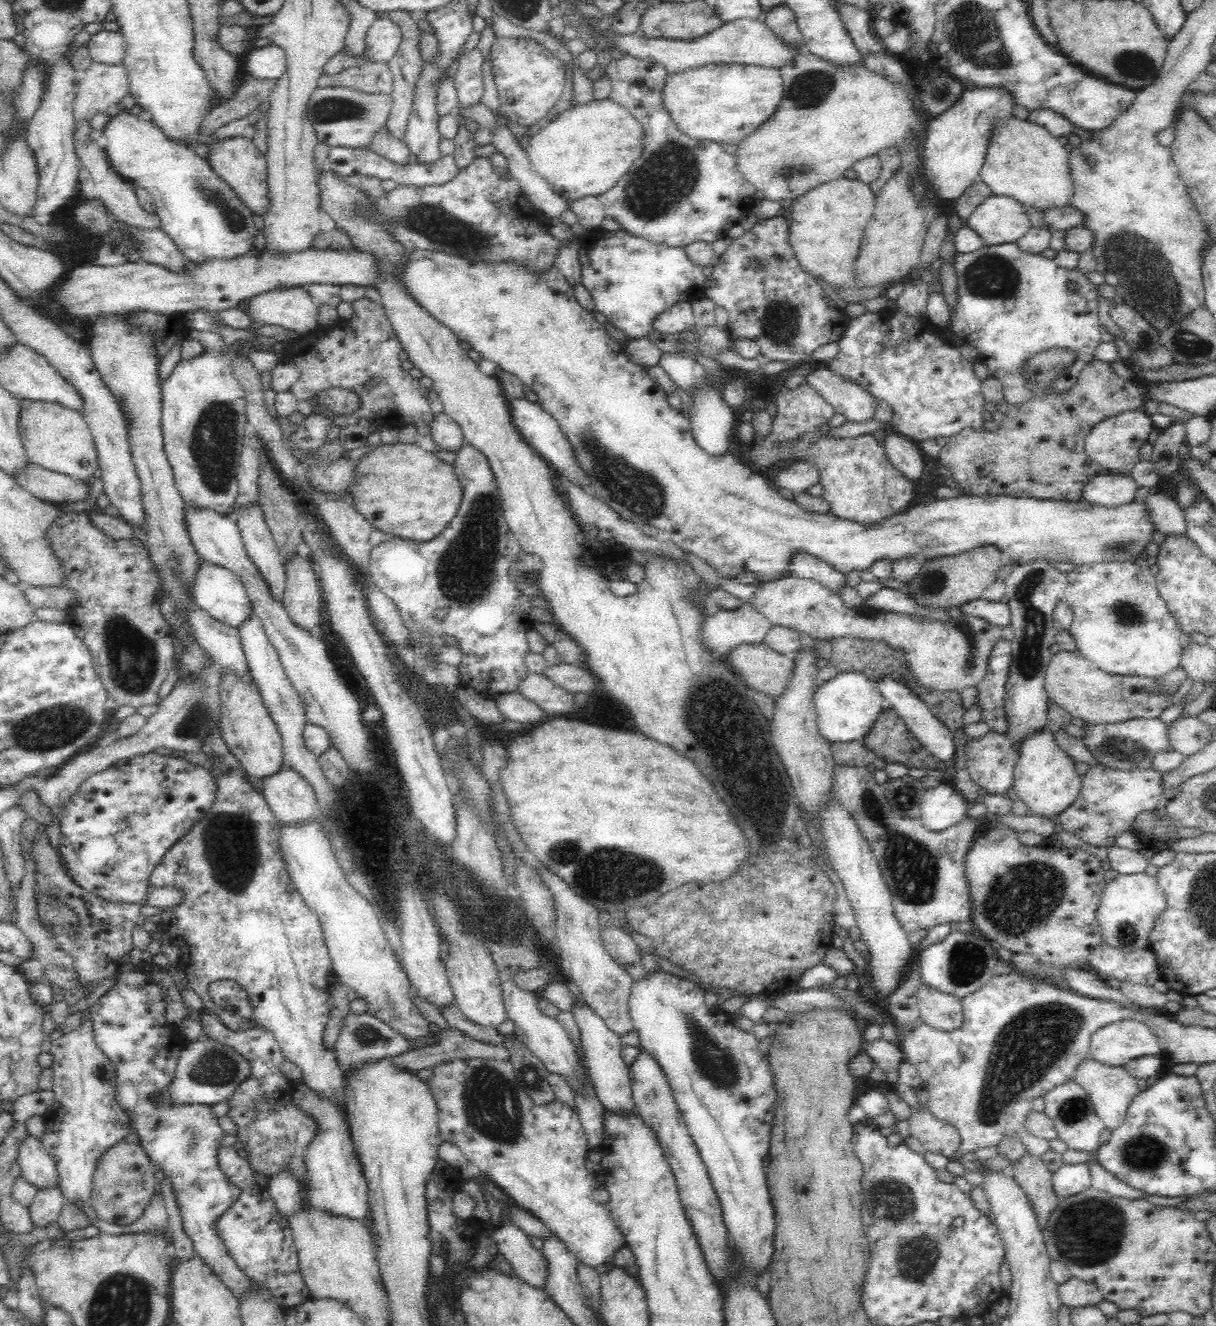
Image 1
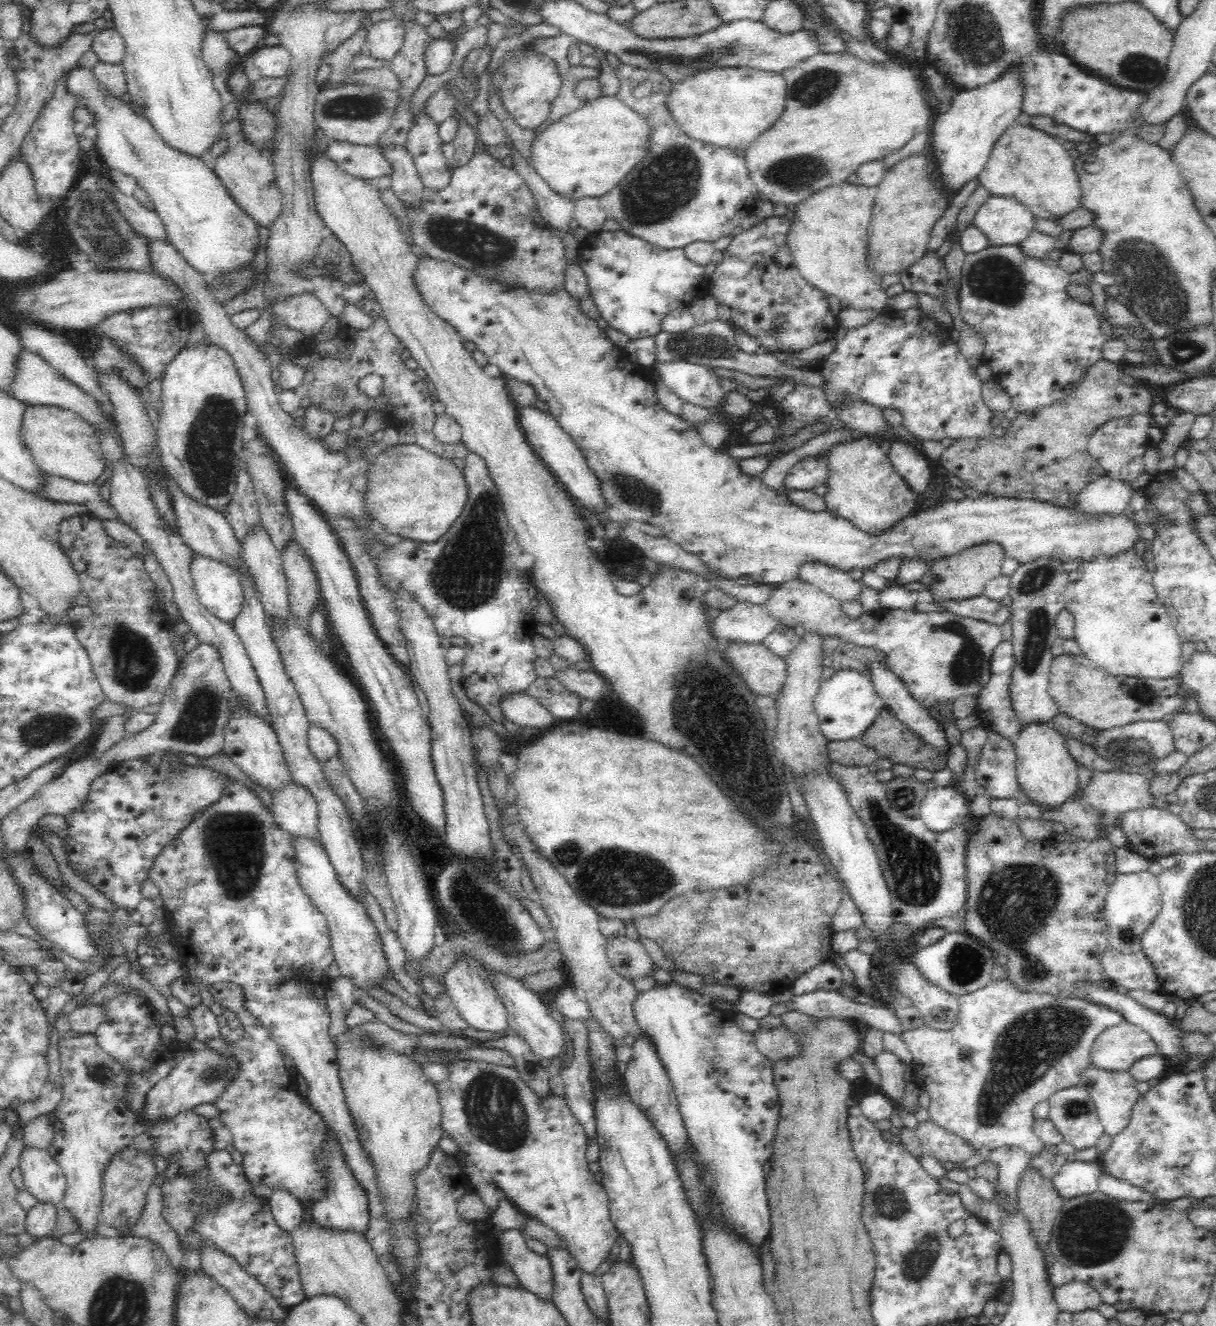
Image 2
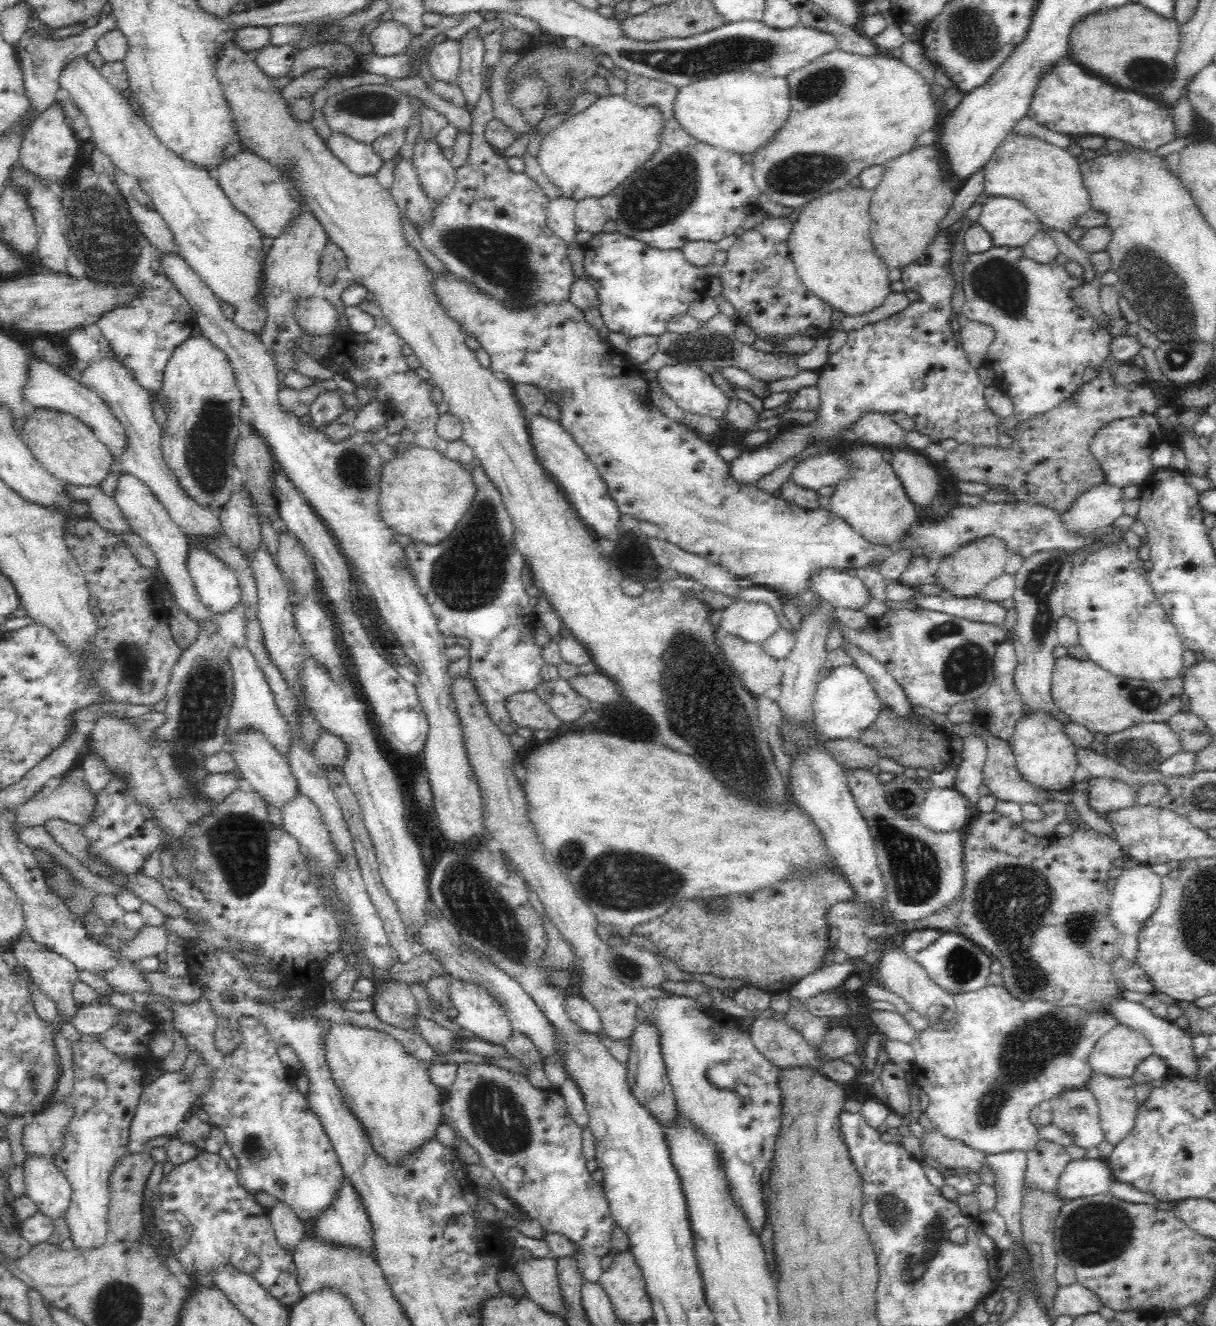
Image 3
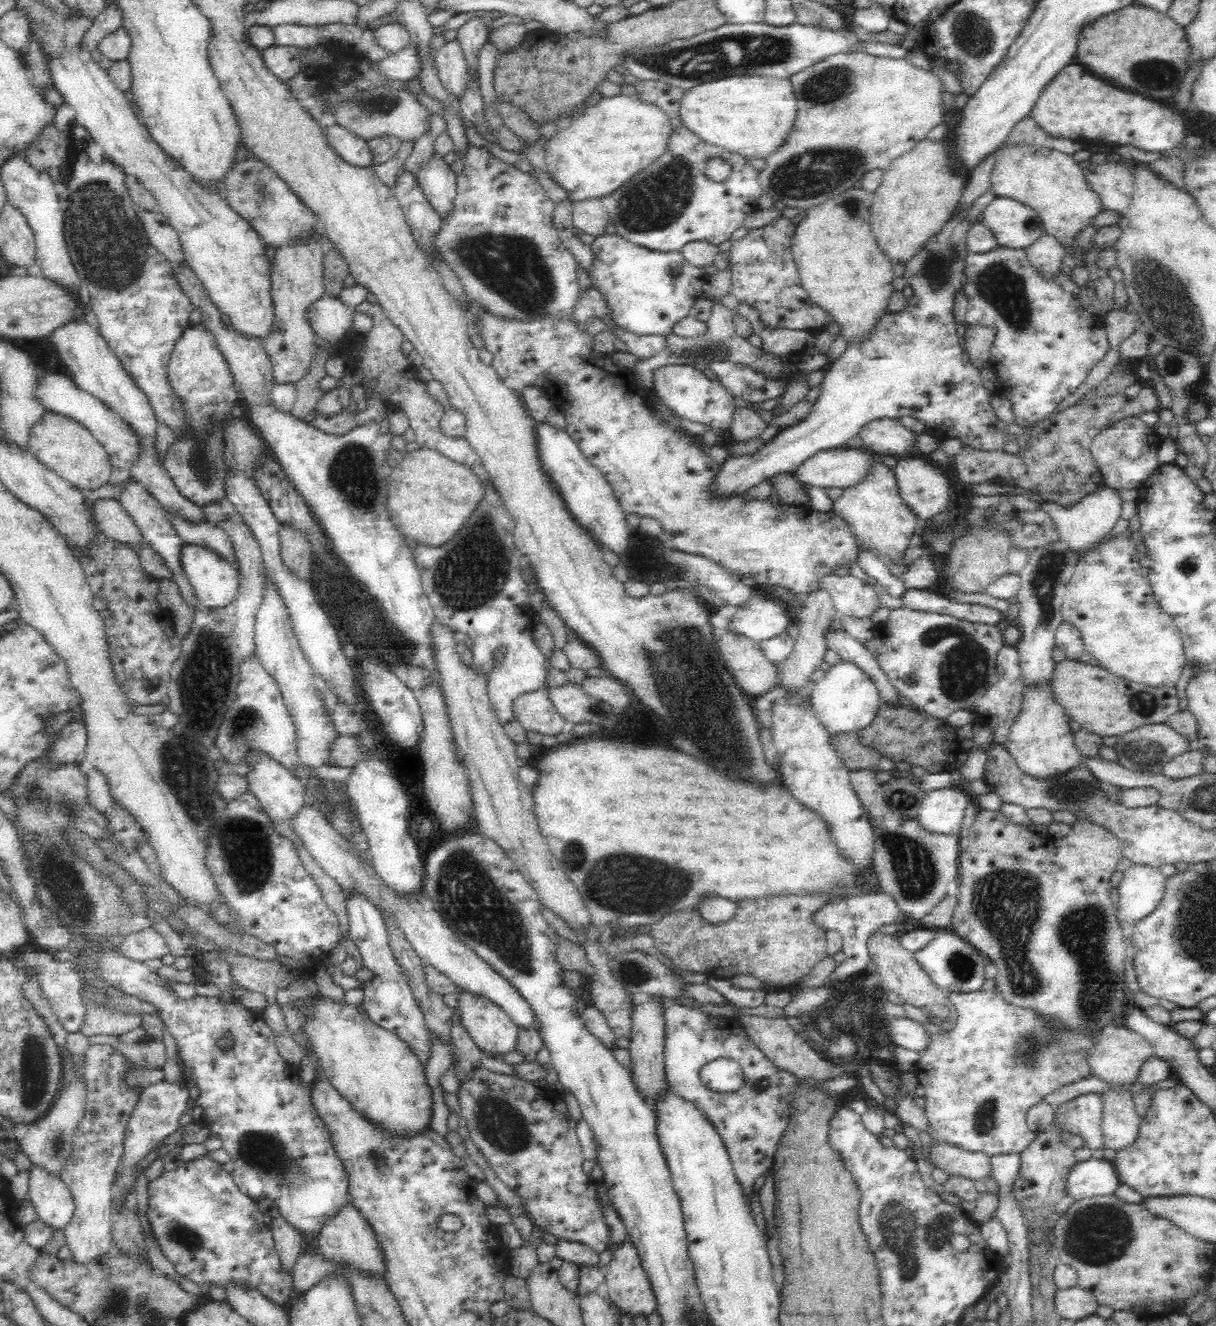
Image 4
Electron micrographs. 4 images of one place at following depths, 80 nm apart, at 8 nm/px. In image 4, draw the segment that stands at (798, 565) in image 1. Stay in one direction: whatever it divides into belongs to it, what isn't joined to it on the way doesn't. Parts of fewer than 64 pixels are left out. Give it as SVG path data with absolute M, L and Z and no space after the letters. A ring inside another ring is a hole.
M832 573L825 574L817 580L817 589L823 590L828 596L831 596L838 615L844 614L845 616L868 618L882 606L876 587L865 583L856 576L850 575L850 573L848 576L838 576L838 574Z

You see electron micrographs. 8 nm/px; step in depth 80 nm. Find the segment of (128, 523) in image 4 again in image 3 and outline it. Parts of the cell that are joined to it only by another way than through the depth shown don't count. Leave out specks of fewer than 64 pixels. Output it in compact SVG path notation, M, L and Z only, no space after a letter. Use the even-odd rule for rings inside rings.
M64 483L63 493L69 500L85 502L89 509L87 515L96 519L98 524L114 534L129 529L113 497L106 496L99 486L76 486Z

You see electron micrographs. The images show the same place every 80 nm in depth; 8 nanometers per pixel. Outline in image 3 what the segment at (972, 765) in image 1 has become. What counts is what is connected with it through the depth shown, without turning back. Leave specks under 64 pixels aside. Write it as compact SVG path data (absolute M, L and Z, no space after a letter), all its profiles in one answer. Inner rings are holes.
M990 733L986 739L987 757L981 771L982 782L984 783L984 786L988 786L988 790L990 790L989 794L995 796L998 800L1018 802L1020 804L1036 803L1039 805L1042 802L1052 801L1049 800L1050 797L1054 797L1054 800L1058 800L1058 794L1056 794L1056 796L1047 796L1045 792L1039 792L1039 790L1036 790L1033 786L1024 782L1024 779L1018 772L1012 747L1010 747L1010 743L1008 743L1007 740L998 738L992 733Z

